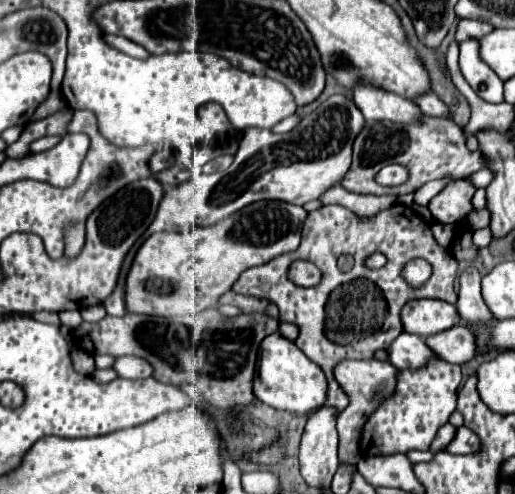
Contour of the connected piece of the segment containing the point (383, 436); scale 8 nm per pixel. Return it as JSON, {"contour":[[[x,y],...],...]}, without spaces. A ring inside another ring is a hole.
{"contour":[[[436,356],[420,370],[398,370],[396,380],[394,394],[380,402],[360,432],[360,452],[364,456],[428,450],[438,428],[444,426],[456,410],[456,394],[462,382],[462,370],[458,364],[450,364]]]}

